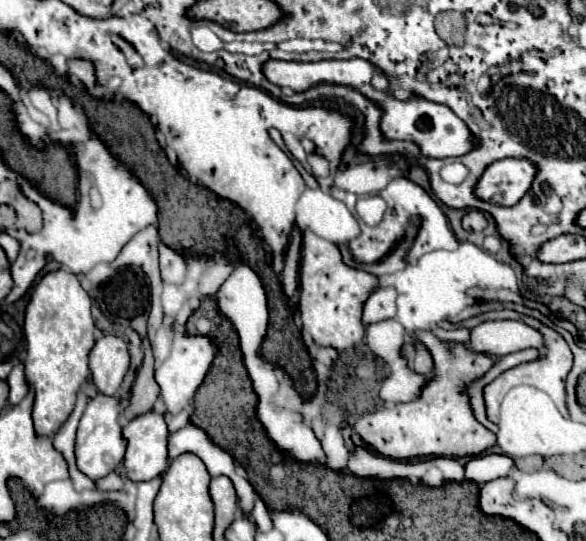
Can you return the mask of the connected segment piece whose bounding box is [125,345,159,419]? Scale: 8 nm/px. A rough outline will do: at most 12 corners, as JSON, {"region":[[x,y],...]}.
{"region":[[145,345],[127,419],[151,411],[159,399],[153,353]]}

